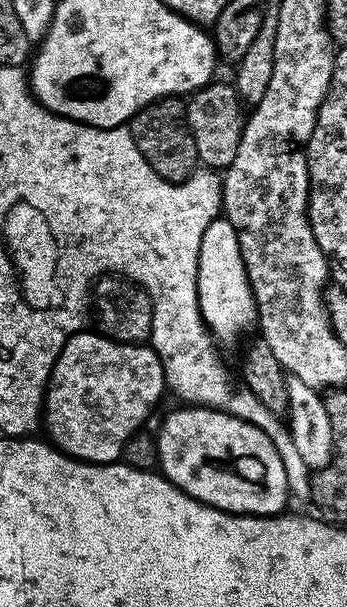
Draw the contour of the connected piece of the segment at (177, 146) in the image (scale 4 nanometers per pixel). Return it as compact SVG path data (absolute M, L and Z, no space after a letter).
M166 98L148 104L142 112L137 112L131 117L127 127L143 158L147 158L147 162L164 180L179 184L198 171L195 138L191 138L189 123L185 120L185 104L180 99Z

